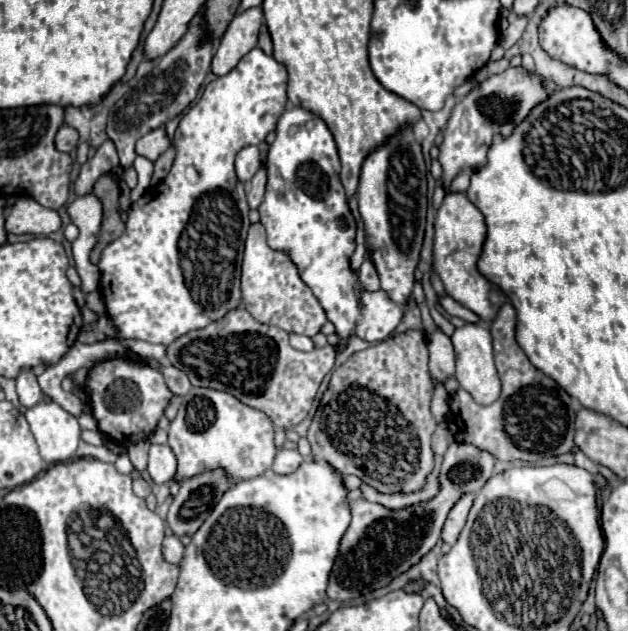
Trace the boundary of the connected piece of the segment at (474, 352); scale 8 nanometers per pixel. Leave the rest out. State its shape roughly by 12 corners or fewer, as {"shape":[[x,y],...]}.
{"shape":[[489,328],[453,332],[455,378],[477,404],[495,402],[501,382]]}

